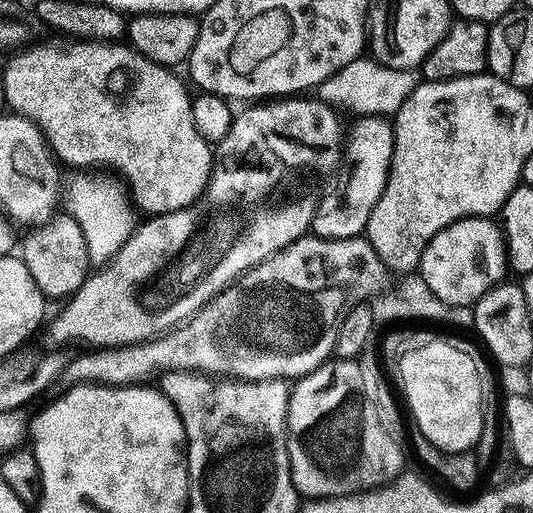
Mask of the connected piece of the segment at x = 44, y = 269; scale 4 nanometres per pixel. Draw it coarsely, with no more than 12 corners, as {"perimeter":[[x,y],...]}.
{"perimeter":[[74,216],[36,227],[21,258],[47,298],[89,275]]}

